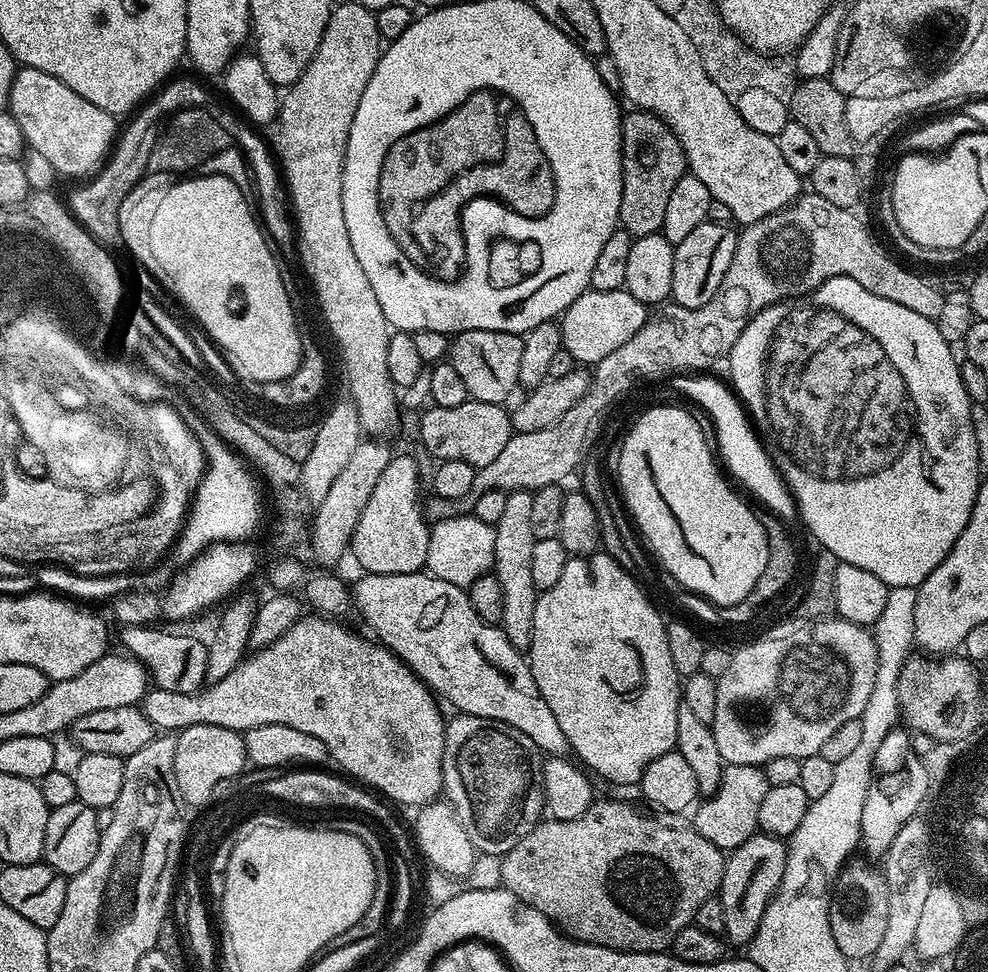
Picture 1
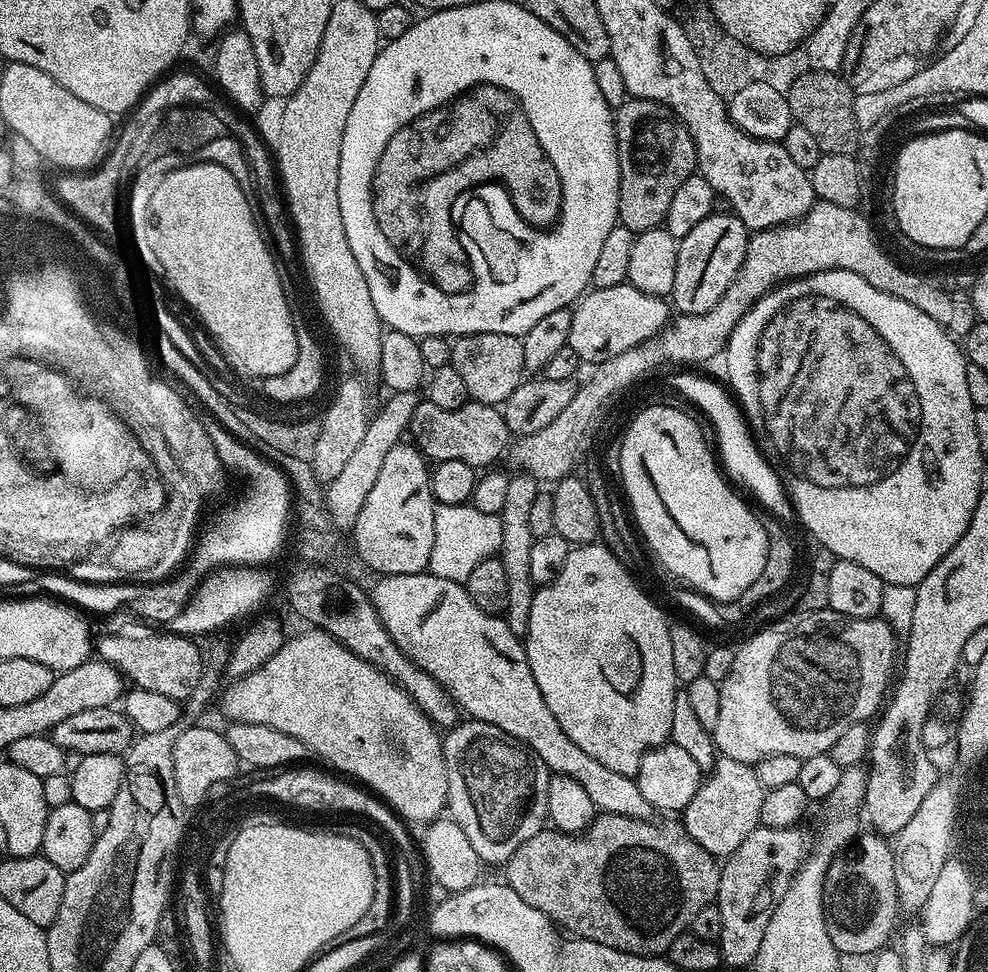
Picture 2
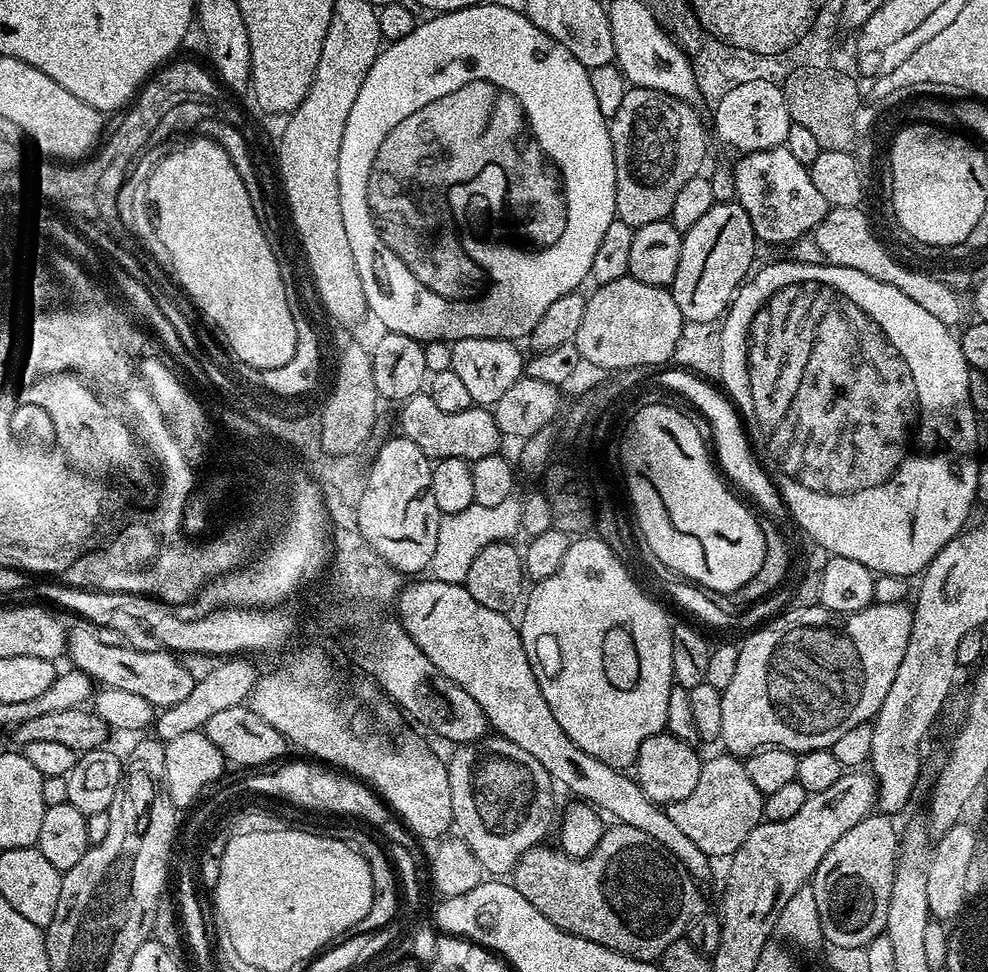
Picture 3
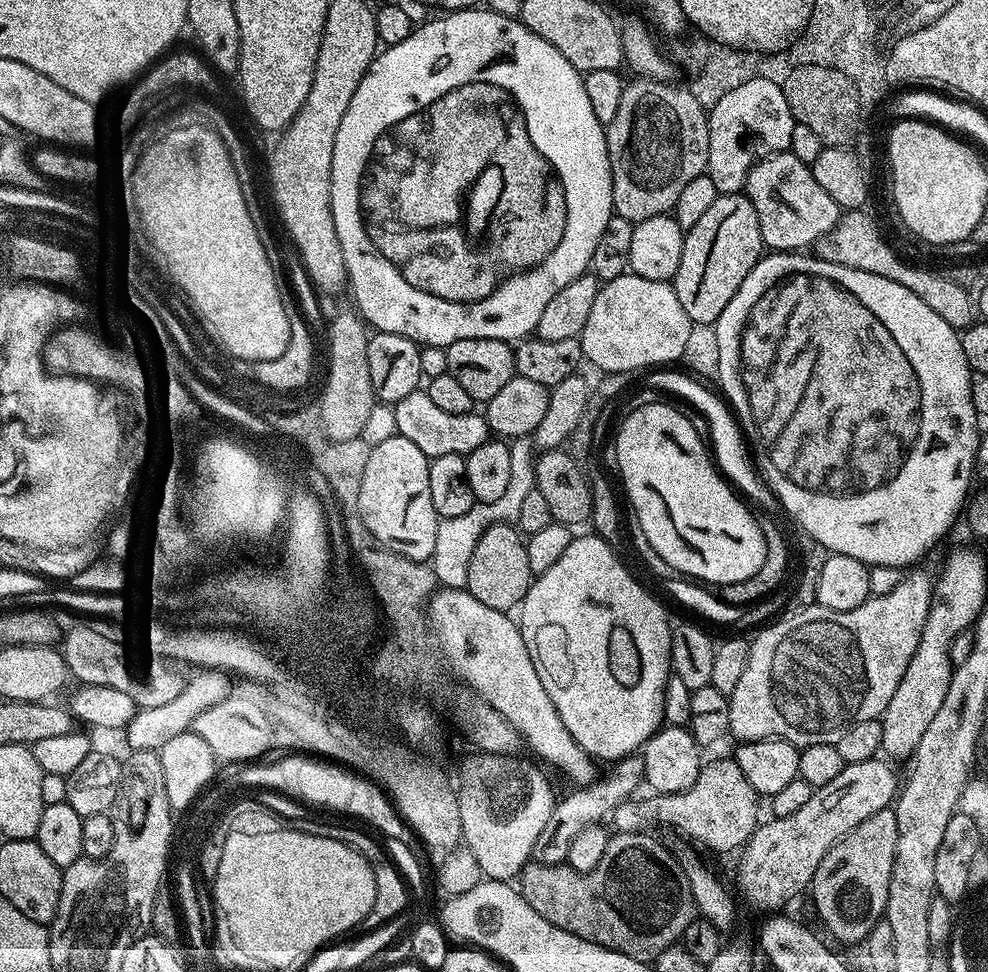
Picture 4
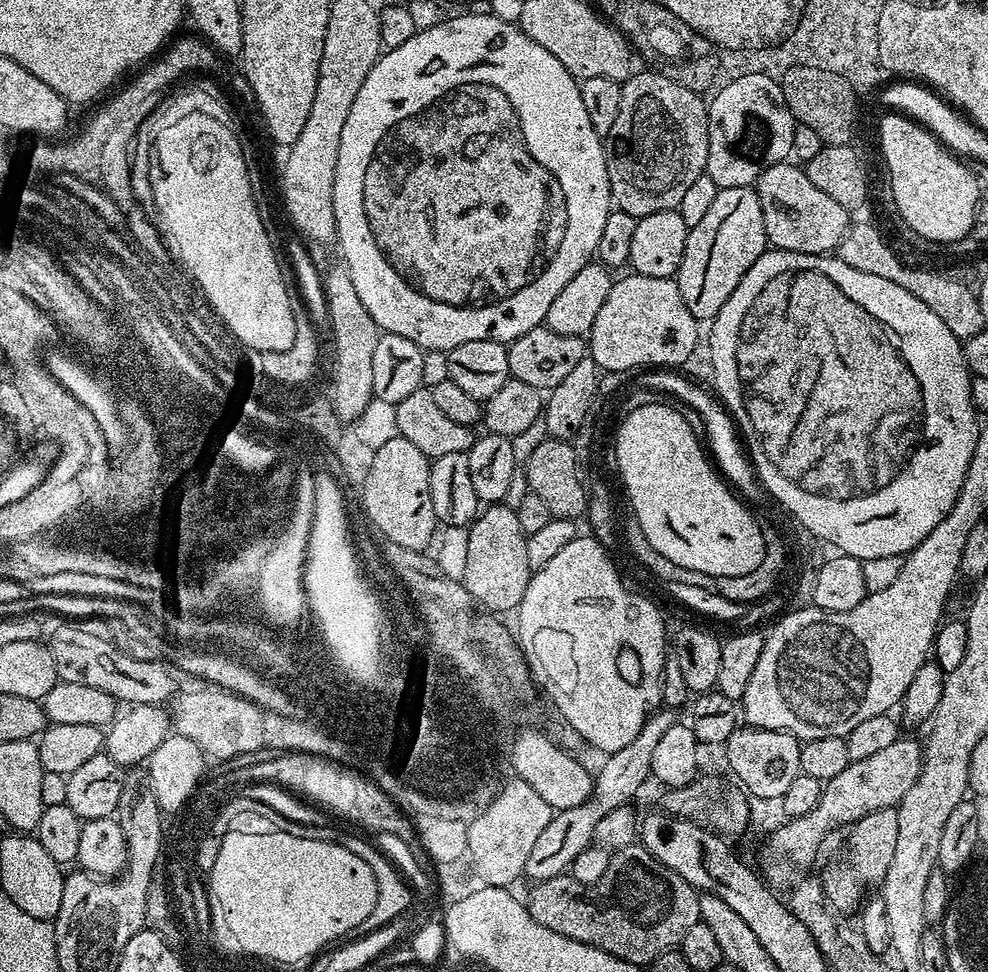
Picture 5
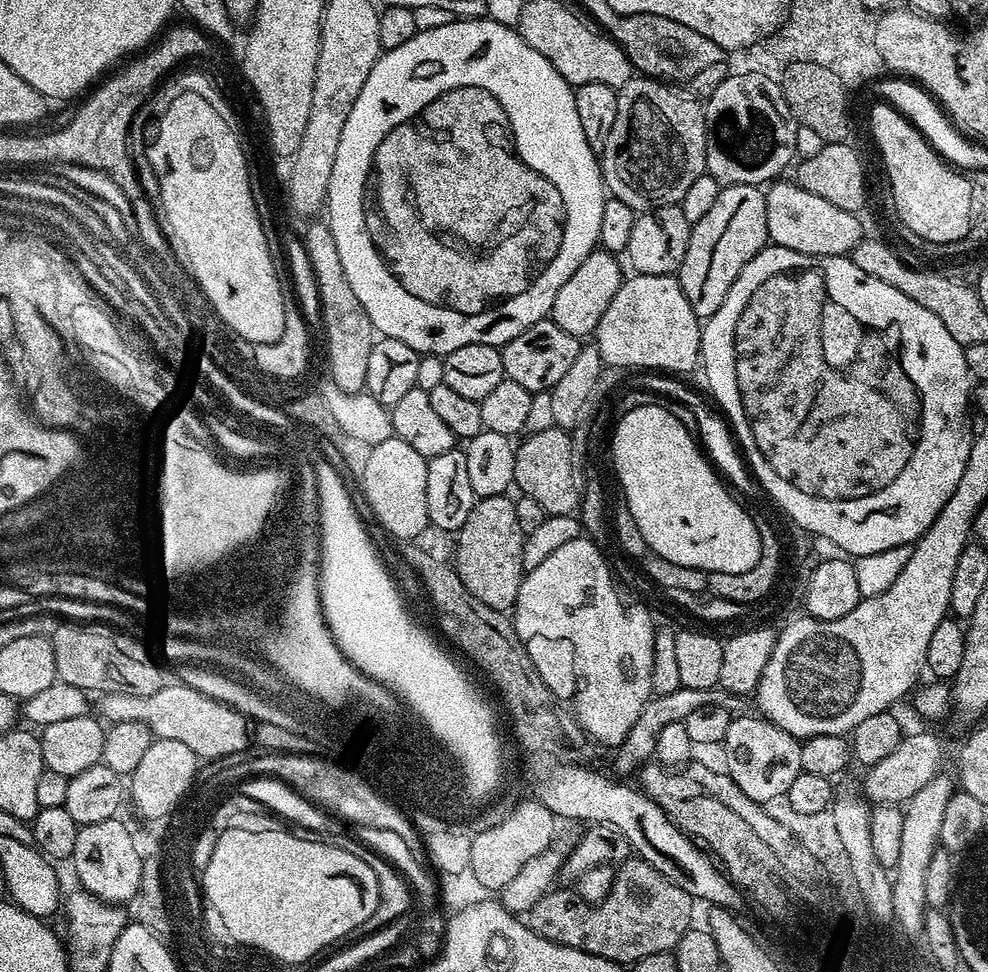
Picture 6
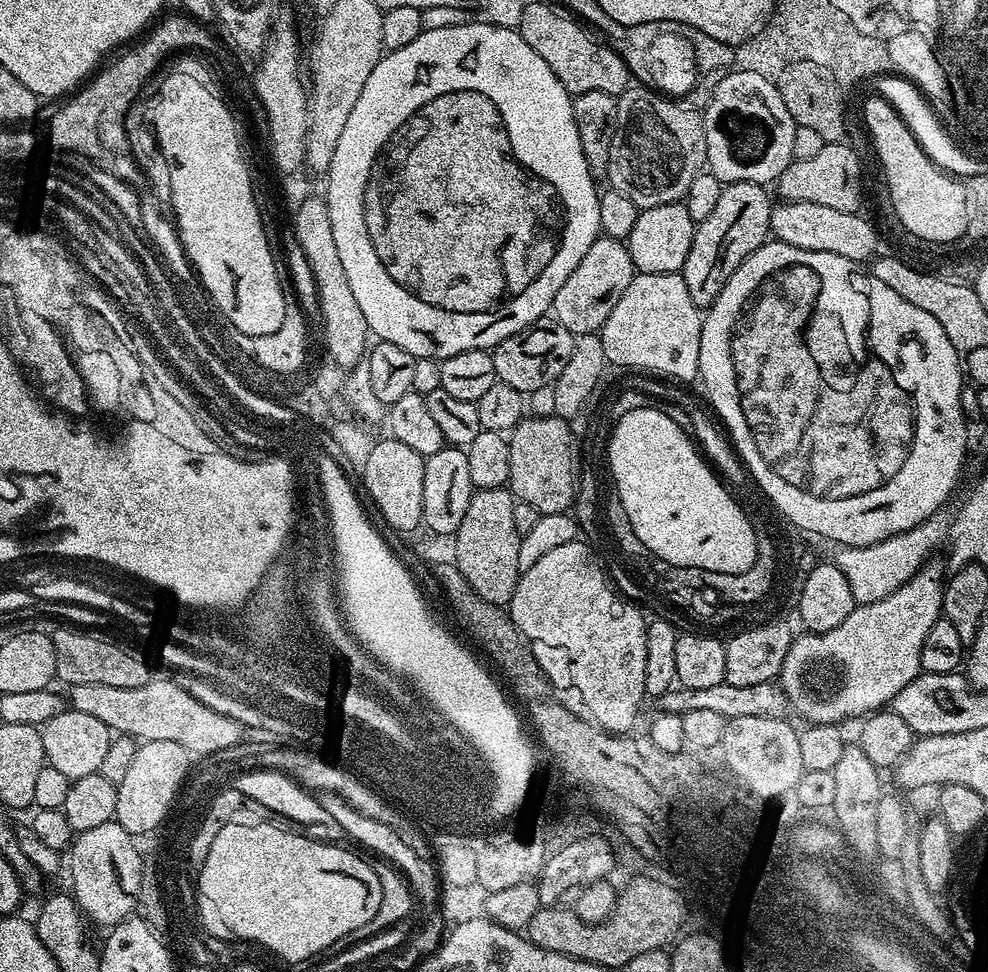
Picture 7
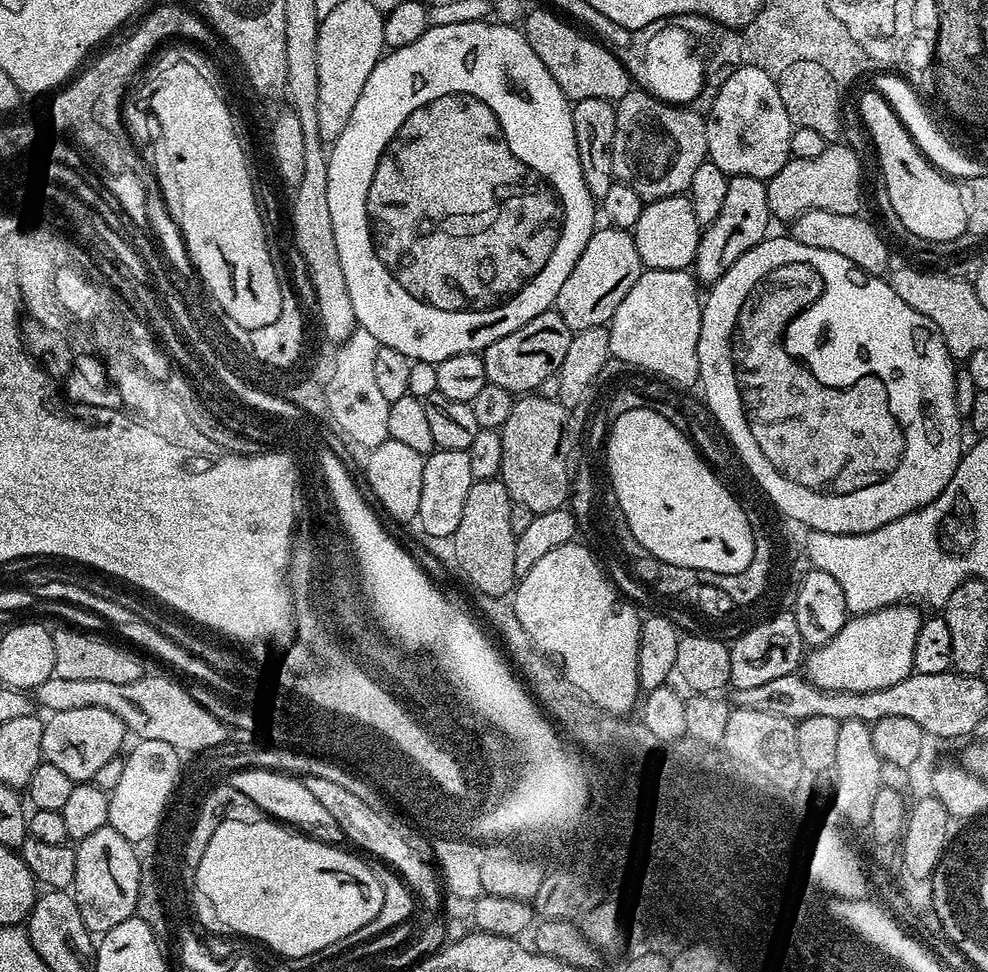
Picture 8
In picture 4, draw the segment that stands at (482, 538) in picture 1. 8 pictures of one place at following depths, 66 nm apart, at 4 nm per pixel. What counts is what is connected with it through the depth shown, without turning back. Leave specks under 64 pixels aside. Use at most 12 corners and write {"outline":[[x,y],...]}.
{"outline":[[532,436],[510,444],[510,483],[492,504],[438,522],[431,568],[445,588],[467,586],[483,532],[515,522],[536,488]]}

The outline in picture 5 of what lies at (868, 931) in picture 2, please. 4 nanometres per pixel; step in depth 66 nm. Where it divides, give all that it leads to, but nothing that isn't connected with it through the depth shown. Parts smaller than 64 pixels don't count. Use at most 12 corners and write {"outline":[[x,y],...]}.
{"outline":[[895,808],[851,825],[848,849],[819,877],[841,914],[884,883],[898,842]]}

